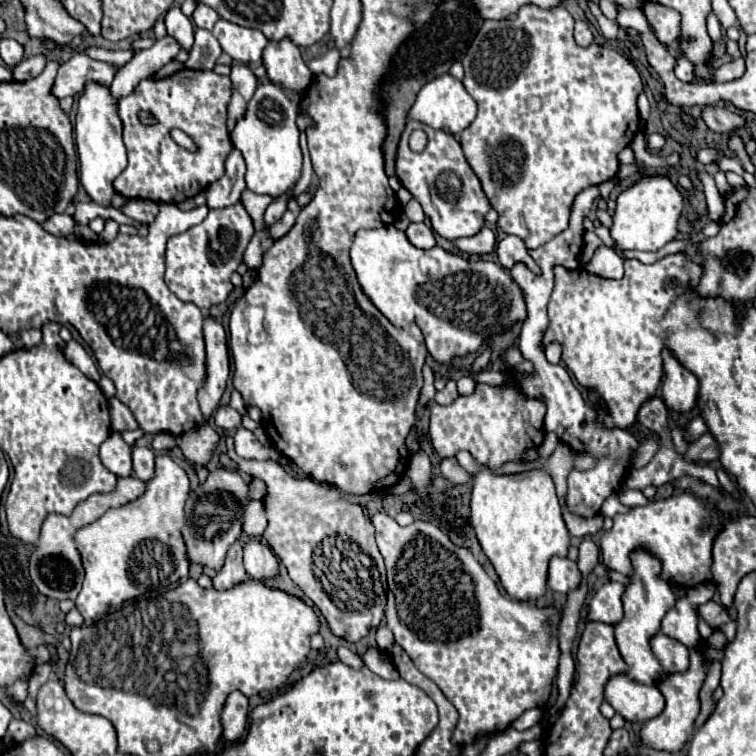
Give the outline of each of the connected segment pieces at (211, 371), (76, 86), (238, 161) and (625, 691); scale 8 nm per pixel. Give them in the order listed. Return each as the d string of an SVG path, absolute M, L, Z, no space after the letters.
M211 317L203 323L203 337L205 337L205 381L203 387L197 391L199 407L203 419L209 421L213 411L219 405L219 399L225 391L225 383L229 377L229 349L223 325Z
M73 53L65 63L61 63L55 85L53 85L53 95L57 99L63 99L67 95L81 95L87 83L99 83L99 85L109 85L113 81L113 65L95 61L87 57L85 53Z
M231 147L225 159L225 175L205 189L207 207L221 209L235 205L245 189L243 175L245 175L245 159L237 147Z
M625 673L613 675L605 685L605 701L625 719L625 721L649 721L657 717L665 699L657 687L641 685L629 679Z

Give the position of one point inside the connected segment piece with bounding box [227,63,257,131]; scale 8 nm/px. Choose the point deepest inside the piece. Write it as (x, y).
(244, 82)

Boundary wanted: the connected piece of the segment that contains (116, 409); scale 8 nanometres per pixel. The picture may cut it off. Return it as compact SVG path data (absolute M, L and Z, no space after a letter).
M111 397L111 399L109 399L109 410L111 428L113 431L129 431L129 429L137 429L137 421L135 421L133 413L131 413L117 397Z

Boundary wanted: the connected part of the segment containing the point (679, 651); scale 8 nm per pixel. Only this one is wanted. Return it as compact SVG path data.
M657 633L651 639L651 649L667 673L683 673L689 667L689 649L679 641Z

